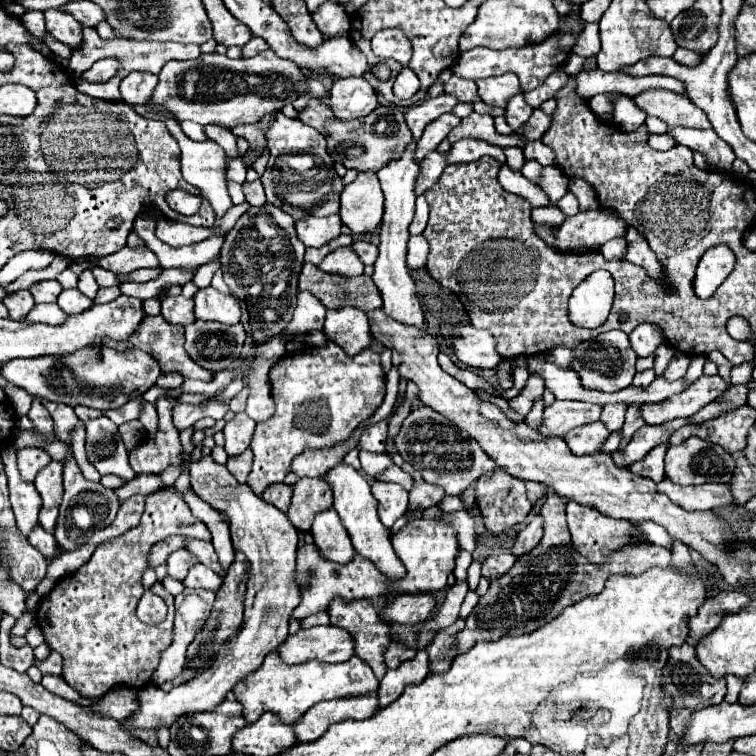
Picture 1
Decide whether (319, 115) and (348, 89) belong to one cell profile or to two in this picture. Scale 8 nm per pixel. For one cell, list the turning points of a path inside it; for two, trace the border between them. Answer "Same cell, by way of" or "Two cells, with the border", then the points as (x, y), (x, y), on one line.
Two cells, with the border (329, 106), (329, 110), (334, 114), (334, 117), (345, 122), (367, 117), (379, 106)

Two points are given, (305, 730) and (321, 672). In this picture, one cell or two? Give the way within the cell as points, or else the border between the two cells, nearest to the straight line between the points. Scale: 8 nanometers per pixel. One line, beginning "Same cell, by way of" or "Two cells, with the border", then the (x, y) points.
Two cells, with the border (293, 724), (301, 721), (301, 718), (314, 705), (322, 701), (376, 692)

